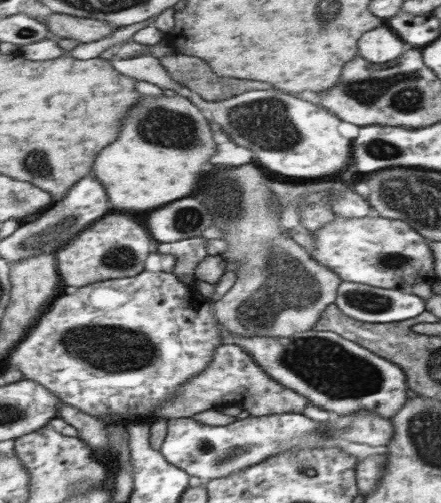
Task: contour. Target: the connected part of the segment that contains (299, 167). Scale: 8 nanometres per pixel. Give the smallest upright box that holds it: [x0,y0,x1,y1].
[111,52,350,179]

